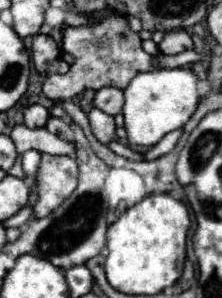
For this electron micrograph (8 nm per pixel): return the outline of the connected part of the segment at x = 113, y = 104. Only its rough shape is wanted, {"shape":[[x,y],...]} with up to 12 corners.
{"shape":[[100,88],[94,108],[116,116],[122,112],[124,94],[118,88]]}

